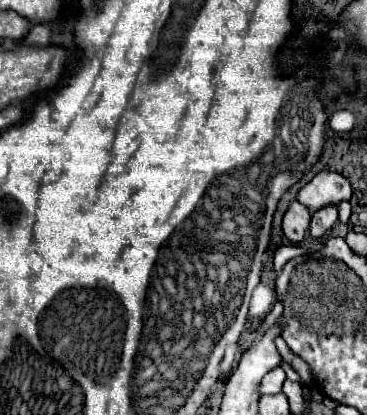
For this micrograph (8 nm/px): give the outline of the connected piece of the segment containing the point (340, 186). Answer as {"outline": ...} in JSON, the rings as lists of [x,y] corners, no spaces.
{"outline":[[[320,172],[298,192],[298,202],[302,202],[310,212],[316,212],[324,206],[336,206],[342,200],[350,200],[350,196],[350,182],[342,174]]]}

